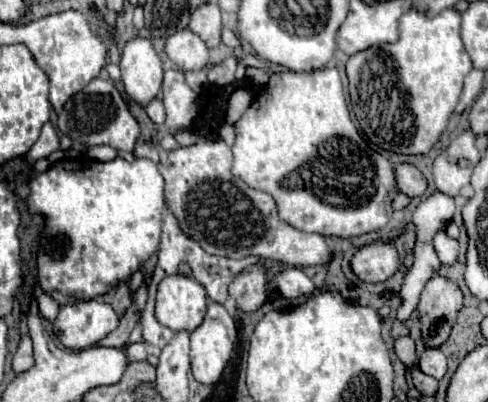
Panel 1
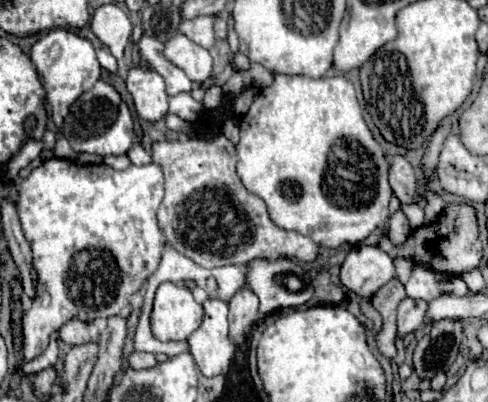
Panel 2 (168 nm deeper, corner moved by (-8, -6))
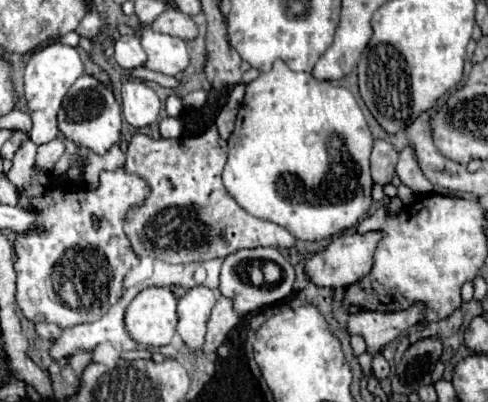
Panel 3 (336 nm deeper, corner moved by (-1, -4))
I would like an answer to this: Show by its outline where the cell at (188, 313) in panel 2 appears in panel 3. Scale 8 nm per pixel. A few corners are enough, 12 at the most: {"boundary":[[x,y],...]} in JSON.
{"boundary":[[151,286],[135,296],[125,328],[143,346],[177,330],[177,296]]}

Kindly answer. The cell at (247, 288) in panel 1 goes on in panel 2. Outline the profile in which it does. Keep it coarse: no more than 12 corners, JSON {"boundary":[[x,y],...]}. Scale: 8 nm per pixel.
{"boundary":[[240,288],[228,302],[230,340],[246,334],[258,320],[258,300]]}

